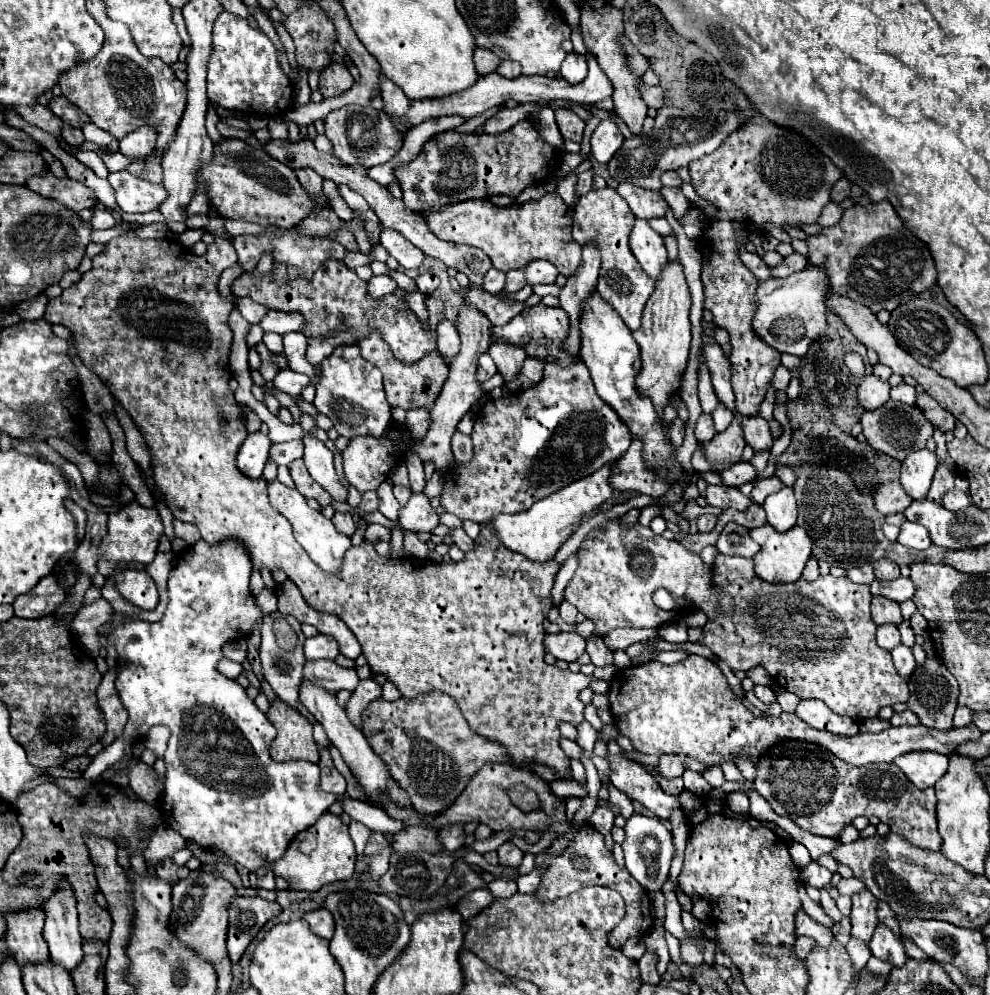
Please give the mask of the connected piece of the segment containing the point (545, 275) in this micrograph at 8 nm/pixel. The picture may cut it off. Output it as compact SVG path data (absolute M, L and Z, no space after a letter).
M532 260L526 266L526 282L530 286L536 286L536 284L554 284L558 274L560 272L554 268L554 264L550 264L546 260Z

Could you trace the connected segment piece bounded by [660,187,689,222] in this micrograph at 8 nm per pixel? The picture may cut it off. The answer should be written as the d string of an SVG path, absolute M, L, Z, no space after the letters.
M662 187L660 190L665 201L671 207L674 217L680 222L683 215L689 209L688 200L679 187Z

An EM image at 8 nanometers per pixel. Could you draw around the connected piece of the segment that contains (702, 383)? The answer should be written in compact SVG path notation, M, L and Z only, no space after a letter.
M700 358L700 372L698 372L698 396L700 396L702 410L706 414L712 414L714 406L718 404L718 398L714 394L714 388L712 388L712 382L710 382L710 374L708 374L708 368L706 368L702 358Z

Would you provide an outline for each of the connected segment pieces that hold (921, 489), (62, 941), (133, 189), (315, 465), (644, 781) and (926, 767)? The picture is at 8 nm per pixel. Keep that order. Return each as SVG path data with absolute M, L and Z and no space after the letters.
M928 448L910 452L910 456L902 462L900 484L914 500L926 498L930 484L932 484L932 476L936 472L936 466L938 466L938 458Z
M66 882L60 884L60 890L56 896L52 896L46 902L46 924L44 924L44 940L50 948L50 958L54 964L62 966L66 972L72 974L72 970L82 962L82 936L78 932L78 912L76 912L76 900L72 896L72 890Z
M126 170L112 172L108 182L116 190L116 202L122 212L150 212L156 210L158 204L166 198L162 184L150 184L148 180L136 178Z
M302 412L300 414L300 428L306 432L306 436L302 438L304 442L304 464L310 472L310 476L330 492L330 496L334 500L346 500L348 490L346 486L340 484L336 472L334 472L334 456L332 452L326 448L326 444L322 440L318 440L312 432L316 430L316 420Z
M606 756L610 760L610 780L620 790L626 792L632 800L638 800L658 818L670 818L670 814L680 806L680 796L666 794L660 784L646 772L638 762L628 760L626 756Z
M908 752L906 756L898 756L898 760L894 760L894 764L906 774L906 778L920 790L930 788L938 782L938 778L942 778L948 770L948 756L938 754L938 752Z

